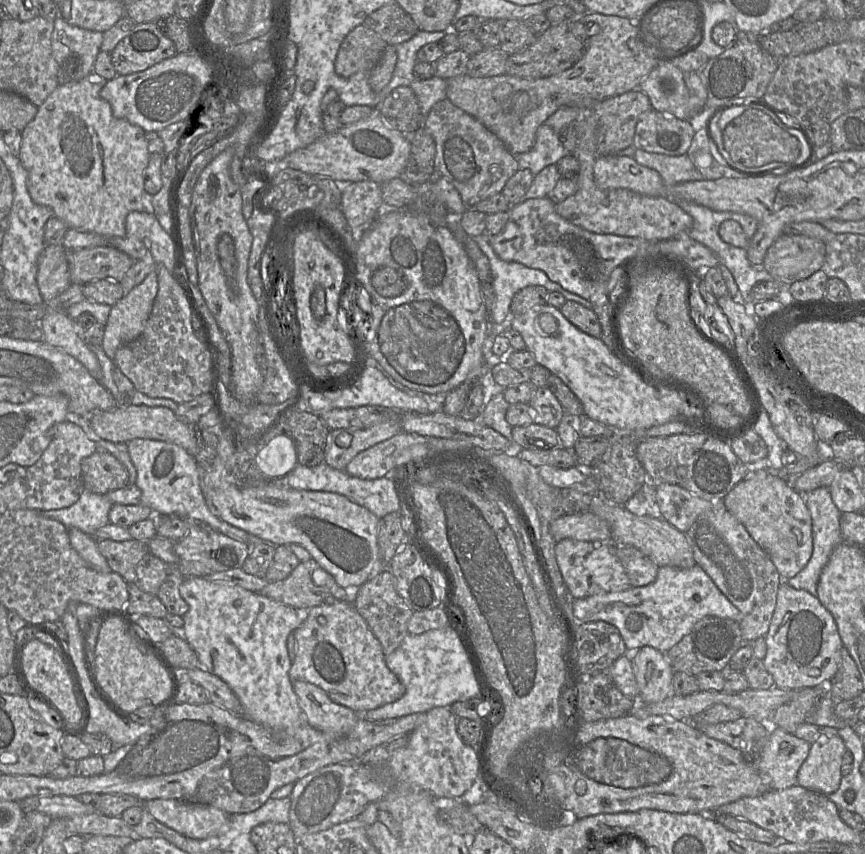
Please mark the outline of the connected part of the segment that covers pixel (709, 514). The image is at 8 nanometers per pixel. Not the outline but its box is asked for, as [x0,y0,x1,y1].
[685,500,781,643]

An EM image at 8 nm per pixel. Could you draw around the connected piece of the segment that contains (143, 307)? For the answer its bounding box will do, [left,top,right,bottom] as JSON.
[102,272,158,359]

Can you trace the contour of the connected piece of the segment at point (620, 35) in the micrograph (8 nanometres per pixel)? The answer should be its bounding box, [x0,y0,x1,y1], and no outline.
[447,12,659,154]

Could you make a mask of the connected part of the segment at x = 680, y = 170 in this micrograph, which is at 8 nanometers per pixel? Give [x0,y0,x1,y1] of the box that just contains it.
[634,149,705,185]

